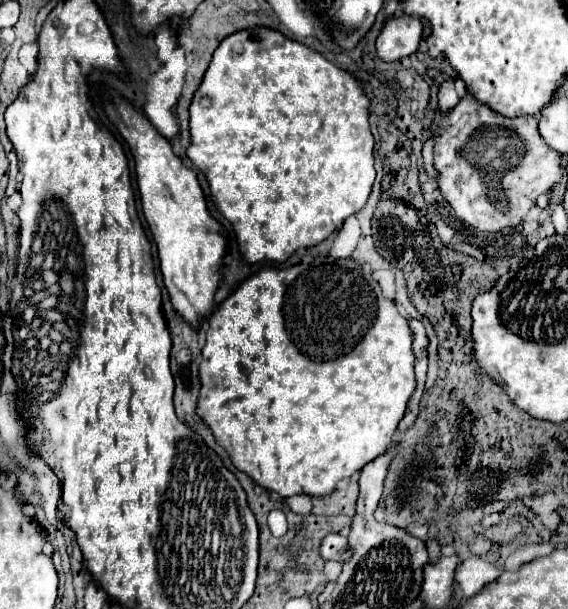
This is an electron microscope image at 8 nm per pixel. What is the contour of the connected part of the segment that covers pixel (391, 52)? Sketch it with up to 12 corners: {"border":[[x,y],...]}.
{"border":[[413,16],[385,22],[377,56],[395,62],[417,52],[423,26]]}

